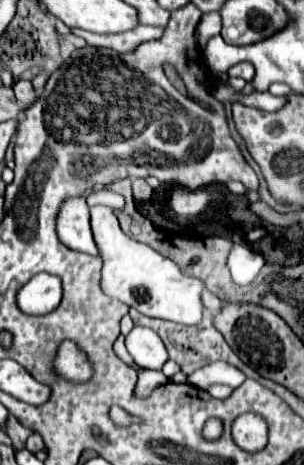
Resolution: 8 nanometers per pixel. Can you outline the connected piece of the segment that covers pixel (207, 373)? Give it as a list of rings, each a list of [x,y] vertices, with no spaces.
[[[218,361],[190,374],[188,383],[206,390],[206,385],[213,383],[221,383],[228,385],[228,387],[240,387],[244,383],[244,379],[246,379],[246,375],[238,367],[232,367],[230,363]]]

